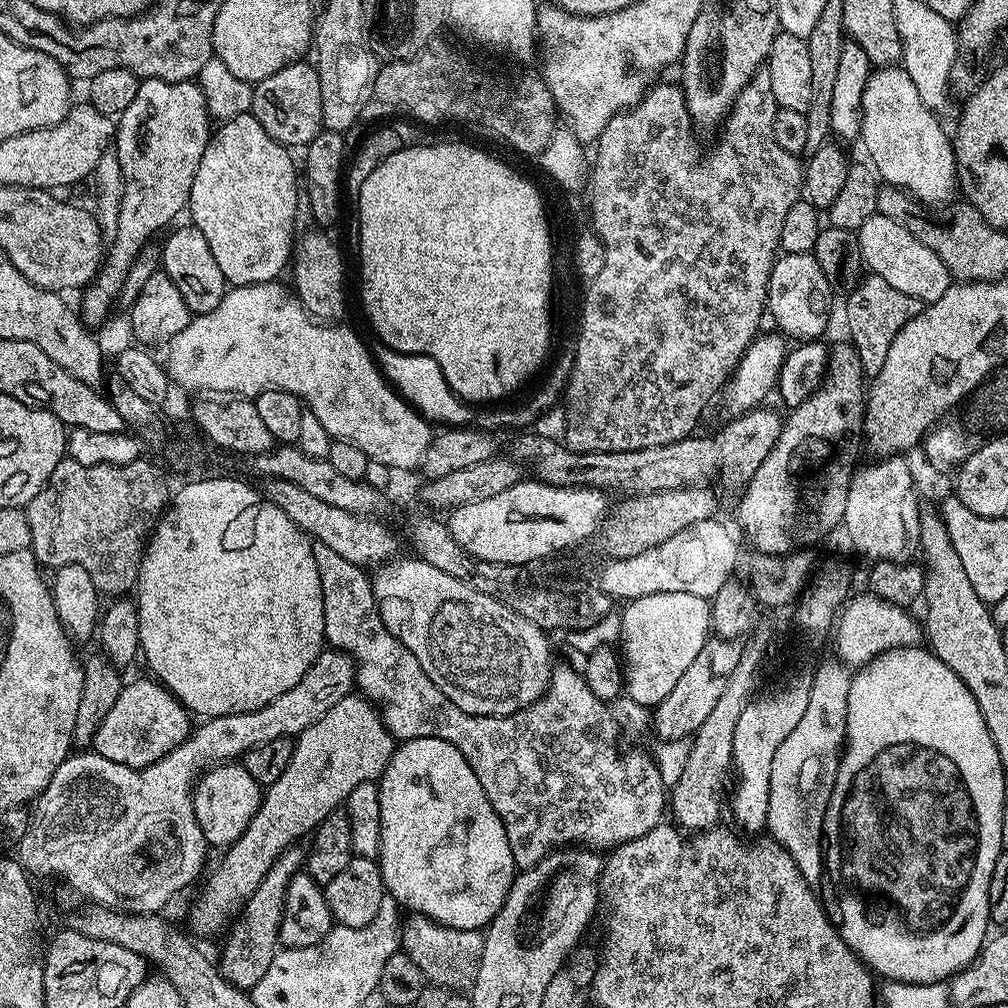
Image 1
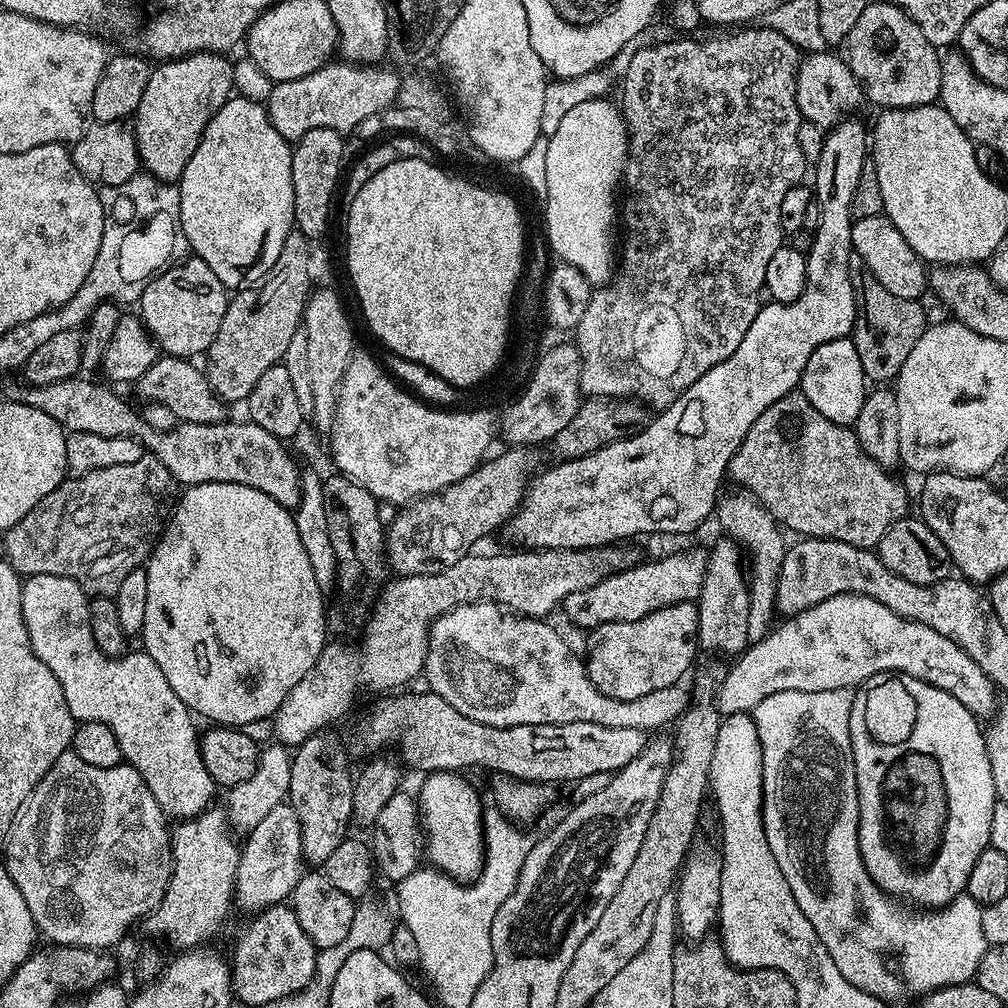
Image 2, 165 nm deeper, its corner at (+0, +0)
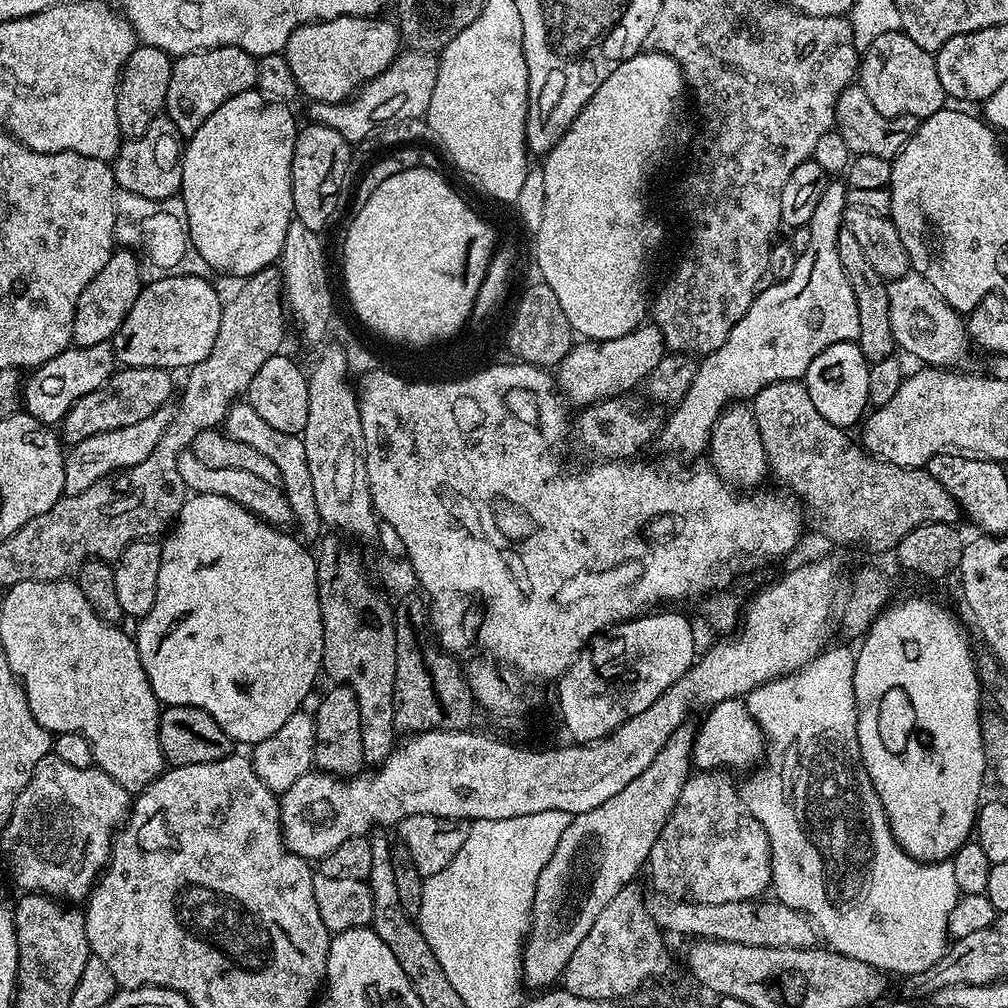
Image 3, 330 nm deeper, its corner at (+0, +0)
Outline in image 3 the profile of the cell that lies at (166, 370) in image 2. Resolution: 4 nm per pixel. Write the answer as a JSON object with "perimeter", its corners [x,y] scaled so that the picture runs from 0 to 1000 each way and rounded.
{"perimeter":[[[124,365],[111,370],[97,387],[89,387],[85,395],[77,395],[73,403],[62,418],[62,437],[70,442],[85,435],[93,435],[93,431],[105,431],[105,427],[117,427],[121,423],[133,423],[133,419],[141,419],[141,415],[149,415],[158,405],[164,404],[171,393],[172,370],[166,365]]]}

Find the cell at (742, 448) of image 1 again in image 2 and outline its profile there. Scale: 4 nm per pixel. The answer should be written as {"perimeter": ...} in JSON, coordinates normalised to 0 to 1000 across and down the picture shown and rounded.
{"perimeter":[[[793,387],[772,395],[772,399],[768,399],[768,403],[764,403],[760,407],[756,407],[756,411],[752,411],[752,419],[748,419],[748,423],[744,423],[744,431],[740,431],[736,442],[732,442],[732,446],[722,463],[722,472],[730,479],[727,481],[733,482],[737,487],[748,489],[754,495],[758,505],[769,514],[770,519],[781,525],[783,529],[785,529],[784,527],[794,528],[790,530],[798,534],[830,536],[831,538],[839,538],[843,542],[864,545],[868,545],[875,530],[879,530],[879,526],[883,526],[883,522],[887,522],[887,518],[898,515],[902,511],[901,488],[897,485],[896,478],[885,471],[889,470],[876,464],[871,458],[867,458],[867,454],[858,450],[848,428],[844,424],[823,419],[823,415],[815,415],[815,411],[812,411],[812,407],[808,407],[808,403],[804,403],[804,395],[800,395]]]}

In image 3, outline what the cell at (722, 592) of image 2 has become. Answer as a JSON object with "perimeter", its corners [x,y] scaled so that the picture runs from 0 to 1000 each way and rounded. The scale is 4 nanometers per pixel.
{"perimeter":[[[680,716],[676,722],[669,724],[653,746],[653,752],[625,776],[615,787],[609,788],[597,800],[589,800],[589,804],[581,804],[577,808],[566,811],[562,819],[562,827],[558,827],[554,835],[554,843],[542,855],[538,867],[534,871],[534,879],[530,887],[528,900],[528,919],[524,923],[524,931],[520,935],[520,951],[518,953],[518,972],[528,982],[544,982],[559,969],[562,954],[565,954],[565,946],[573,942],[577,931],[589,919],[589,911],[601,903],[605,891],[613,887],[618,881],[624,880],[627,873],[643,855],[643,848],[647,846],[649,835],[653,835],[653,827],[657,827],[657,819],[665,812],[669,800],[673,796],[673,788],[677,788],[677,780],[683,775],[688,765],[687,738],[690,734],[691,723],[686,722],[686,717]]]}

